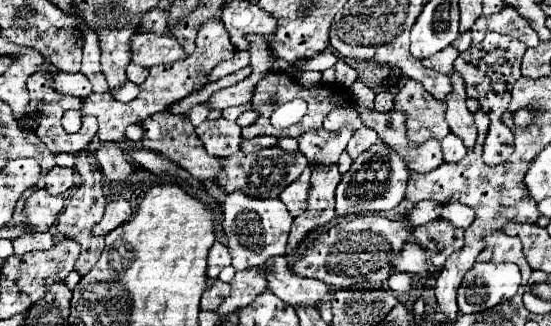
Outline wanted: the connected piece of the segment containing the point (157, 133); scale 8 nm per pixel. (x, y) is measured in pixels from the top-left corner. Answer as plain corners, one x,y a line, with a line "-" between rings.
162,111
142,120
140,122
142,130
144,130
144,136
142,140
162,140
162,150
156,150
158,154
162,156
168,156
172,158
178,166
182,166
184,170
188,170
194,178
198,180
214,180
220,172
220,160
206,154
200,138
194,134
194,126
190,120
186,120
184,116
176,116
176,114
171,114
170,112

